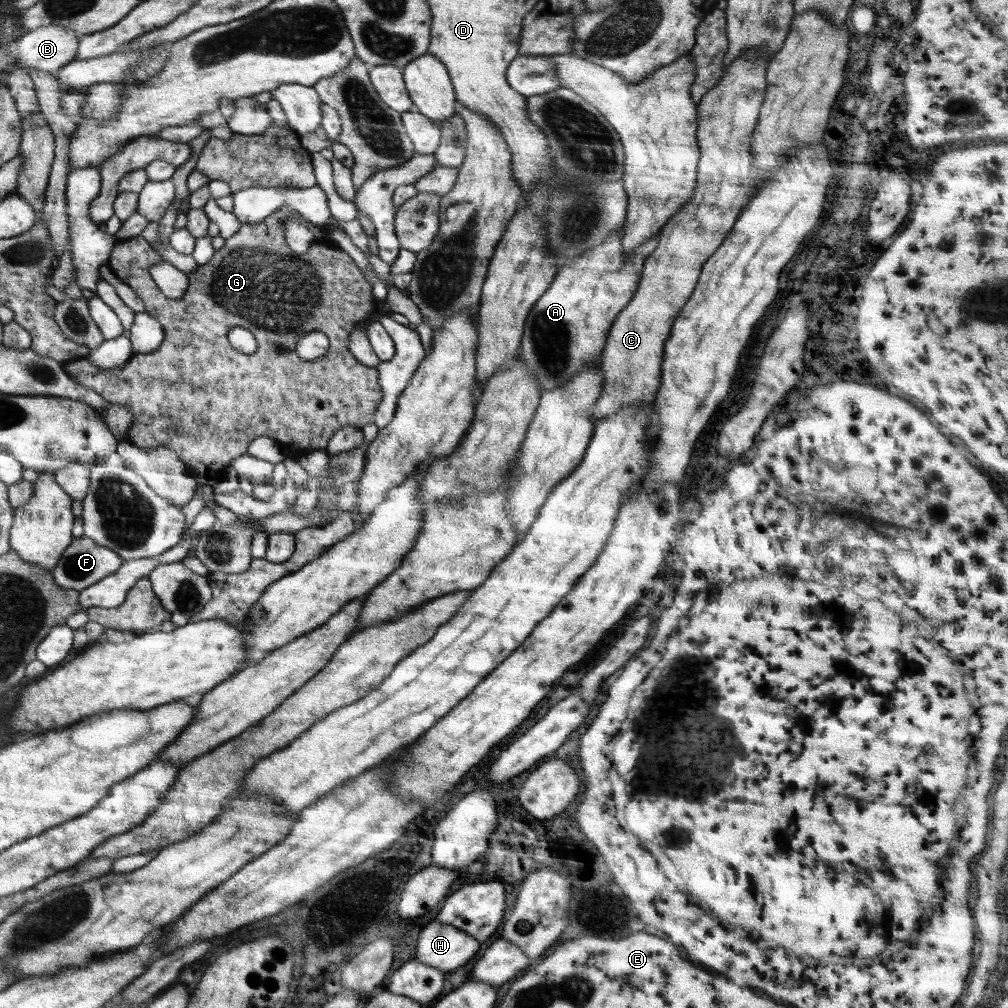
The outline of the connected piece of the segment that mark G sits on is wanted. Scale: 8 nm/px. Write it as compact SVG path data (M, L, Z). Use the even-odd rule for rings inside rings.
M280 208L271 216L262 221L262 223L254 225L242 225L242 228L235 232L230 238L226 239L224 246L212 255L212 258L206 264L199 264L194 272L188 274L188 289L180 298L171 299L162 295L162 292L156 287L150 270L153 264L160 262L162 255L158 253L151 243L142 236L132 237L122 242L117 242L110 253L106 264L109 265L111 271L120 278L136 296L142 299L145 304L144 310L160 322L164 329L164 340L154 352L148 354L137 353L127 362L125 368L106 368L102 370L94 366L89 357L82 358L77 361L65 362L64 369L70 378L75 379L78 383L84 384L86 387L92 387L98 394L104 397L108 402L115 405L124 406L132 411L134 421L132 427L127 434L127 440L139 446L140 448L150 450L157 446L170 447L178 455L178 458L185 464L186 471L197 478L199 486L205 485L208 481L218 474L225 467L228 467L235 458L244 455L247 452L249 444L258 437L268 437L277 441L279 444L289 446L292 450L296 450L298 454L304 454L313 450L321 450L327 447L330 437L344 426L352 426L359 429L364 426L372 425L375 419L374 413L382 400L383 394L381 386L378 384L378 371L375 367L369 367L360 364L352 353L348 350L348 339L350 333L356 324L364 319L376 314L378 310L378 300L373 295L373 285L367 282L362 276L359 266L350 258L347 252L344 252L338 246L331 244L331 248L318 248L318 244L312 244L305 253L294 252L287 244L285 239L284 223L290 217L300 216L290 210L290 208ZM232 326L244 326L255 336L257 340L257 349L252 354L242 354L237 351L230 351L227 342L227 330ZM322 331L329 338L328 352L316 360L304 360L298 356L296 345L298 341L308 332Z

